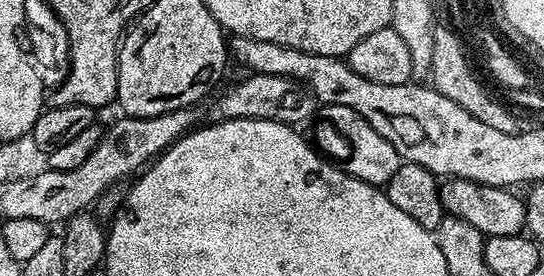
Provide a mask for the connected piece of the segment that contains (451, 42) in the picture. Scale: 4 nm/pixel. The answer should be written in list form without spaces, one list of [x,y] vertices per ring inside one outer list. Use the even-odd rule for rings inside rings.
[[[438,24],[434,31],[434,51],[431,54],[428,72],[428,76],[433,77],[432,88],[447,95],[447,99],[451,99],[451,103],[459,103],[459,107],[463,107],[463,111],[471,111],[471,115],[475,115],[475,119],[479,119],[482,123],[487,123],[487,127],[495,127],[496,130],[507,133],[518,132],[519,125],[513,118],[514,110],[508,104],[500,105],[485,90],[484,83],[473,74],[473,69],[469,66],[468,59],[465,58],[466,46],[463,44],[462,38],[448,24],[445,25]]]

